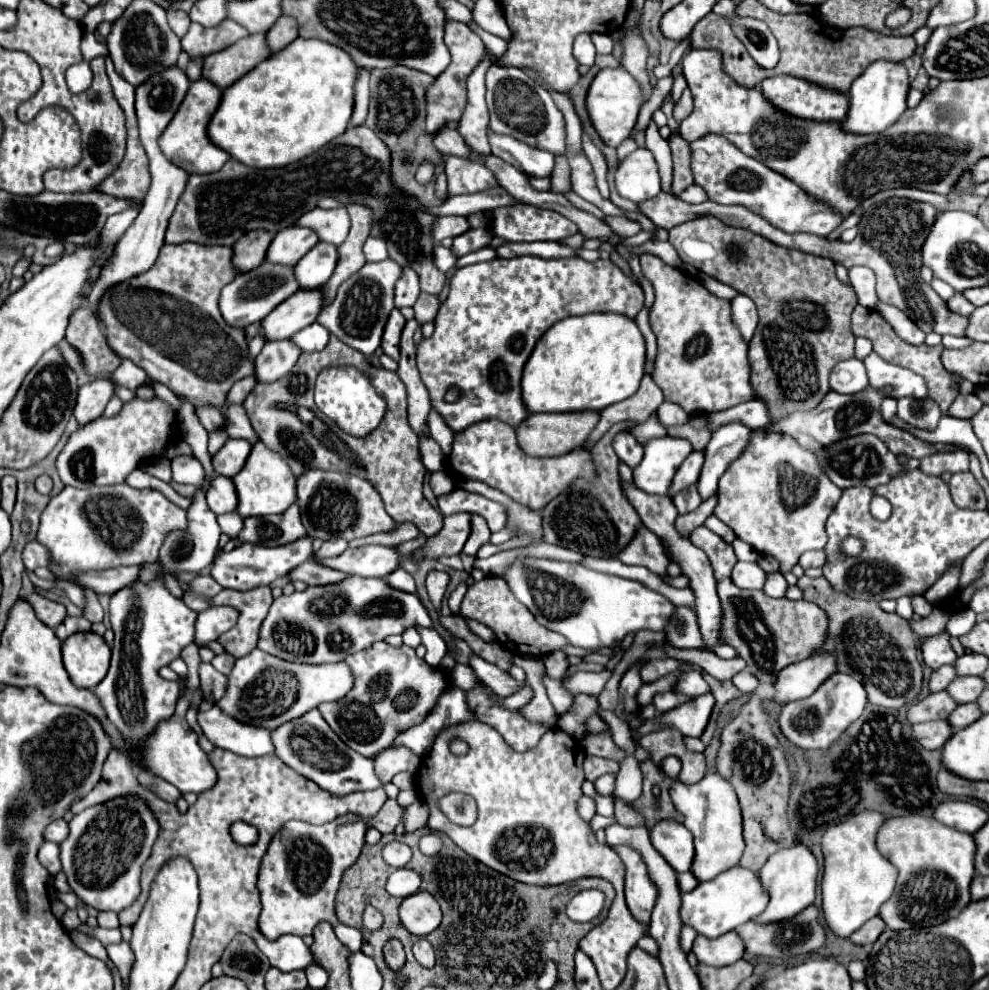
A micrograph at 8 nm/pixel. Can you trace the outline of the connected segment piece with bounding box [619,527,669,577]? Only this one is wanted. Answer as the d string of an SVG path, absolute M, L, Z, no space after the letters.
M647 527L639 529L639 533L635 535L635 541L631 541L631 545L627 545L623 553L619 553L619 559L625 565L643 565L649 571L657 573L659 577L669 577L667 575L669 559L663 555L659 537L651 533Z

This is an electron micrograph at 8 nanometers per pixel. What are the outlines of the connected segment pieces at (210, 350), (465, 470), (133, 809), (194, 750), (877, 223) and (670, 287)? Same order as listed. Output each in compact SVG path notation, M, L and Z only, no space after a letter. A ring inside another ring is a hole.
M165 243L149 271L103 293L97 315L107 345L121 359L131 359L139 365L153 381L189 397L195 407L199 407L199 401L221 407L231 385L253 373L245 333L229 327L217 307L221 289L235 275L231 247Z
M497 419L473 423L455 433L453 439L453 449L447 457L453 459L453 477L459 475L463 479L487 483L489 487L503 491L511 499L531 509L543 509L553 497L563 493L577 479L595 481L597 477L589 449L579 447L559 457L529 457L519 449L513 427Z
M121 795L93 805L69 821L69 837L61 843L61 863L75 895L97 911L123 911L141 893L141 867L151 855L159 821L139 795Z
M192 643L185 647L181 652L181 658L188 667L185 696L183 699L179 699L179 703L177 703L175 717L171 717L171 721L163 721L163 725L159 725L157 733L153 733L151 741L147 741L147 745L143 747L143 763L147 765L149 773L153 773L155 777L161 777L161 779L173 783L181 793L189 793L189 791L191 793L203 793L203 791L215 787L217 771L215 771L213 763L209 761L209 755L199 747L195 731L185 721L185 713L187 713L187 709L191 705L191 696L194 692L202 694L198 674L202 661L199 656L198 646Z
M661 191L657 197L641 203L639 207L657 227L663 227L665 231L679 225L679 223L685 223L687 217L695 219L701 215L713 215L731 227L749 229L749 231L765 237L781 247L787 247L787 249L799 249L803 253L827 257L835 263L841 263L847 269L853 265L865 265L865 267L873 269L873 273L877 275L879 301L899 307L909 319L913 319L917 323L917 327L921 331L925 331L925 333L935 331L939 335L963 337L969 327L969 319L953 313L947 307L947 303L929 285L925 285L919 277L919 269L921 269L919 249L923 245L923 237L927 237L927 229L931 229L931 221L935 221L935 213L937 213L937 209L933 209L933 205L917 203L917 201L901 199L901 197L889 197L863 213L863 221L859 223L859 233L851 243L845 243L841 239L829 241L825 237L811 235L811 233L787 233L787 231L775 229L773 225L763 221L759 215L755 215L743 207L725 207L725 205L713 201L691 205L691 203L685 203L679 197L669 195L665 191Z
M643 253L641 255L641 271L643 277L653 285L655 303L649 311L649 323L657 337L657 357L653 365L653 381L661 387L665 401L677 403L685 413L709 413L723 411L731 405L751 401L753 389L749 385L749 361L747 361L747 345L739 337L739 331L731 323L729 301L715 299L707 293L707 289L695 279L685 275L683 271L669 267L657 255Z

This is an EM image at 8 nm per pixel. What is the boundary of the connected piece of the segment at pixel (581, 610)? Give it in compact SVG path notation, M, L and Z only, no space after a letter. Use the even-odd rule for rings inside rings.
M523 559L513 565L503 579L509 583L515 597L535 615L537 623L561 633L573 647L599 651L623 643L629 633L643 629L665 631L675 615L675 605L661 593L645 587L639 581L597 573L581 563L555 559Z

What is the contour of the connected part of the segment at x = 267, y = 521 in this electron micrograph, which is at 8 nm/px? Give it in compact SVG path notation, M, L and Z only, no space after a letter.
M297 501L281 515L265 515L265 517L247 517L243 519L245 527L239 533L241 543L255 543L255 545L287 545L301 537L307 537L307 529L299 517Z

